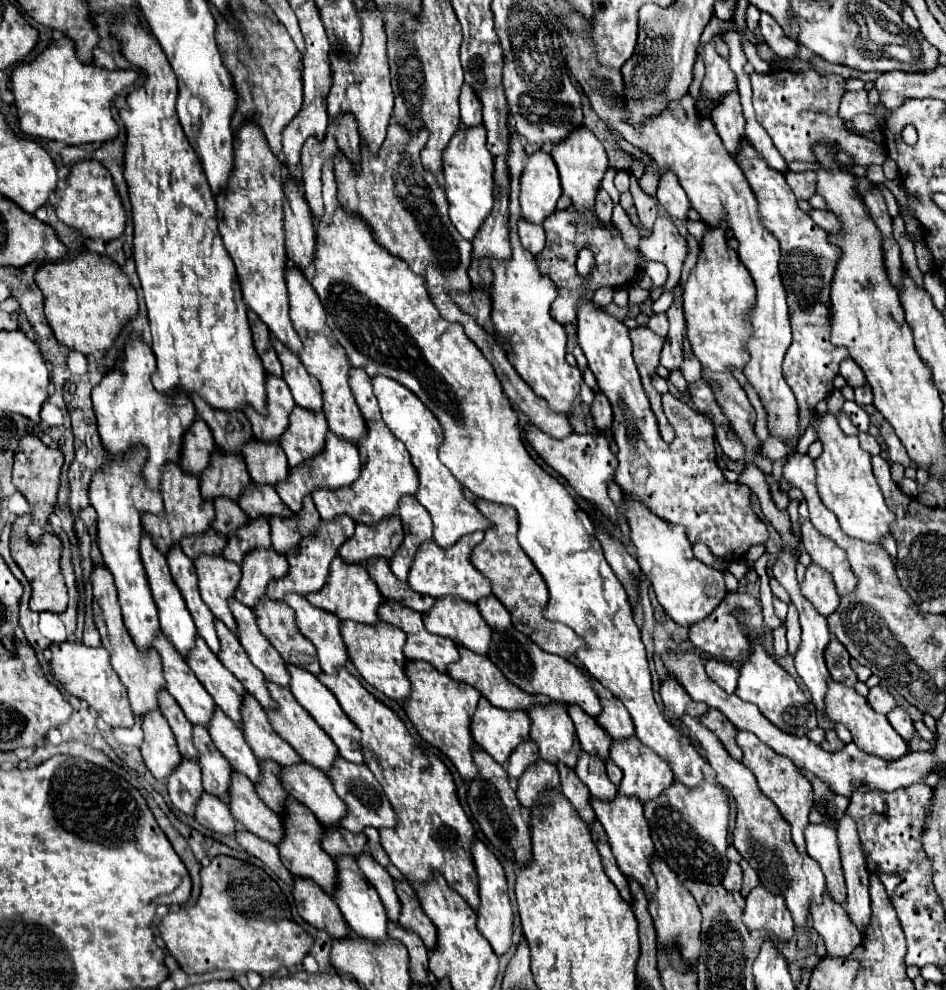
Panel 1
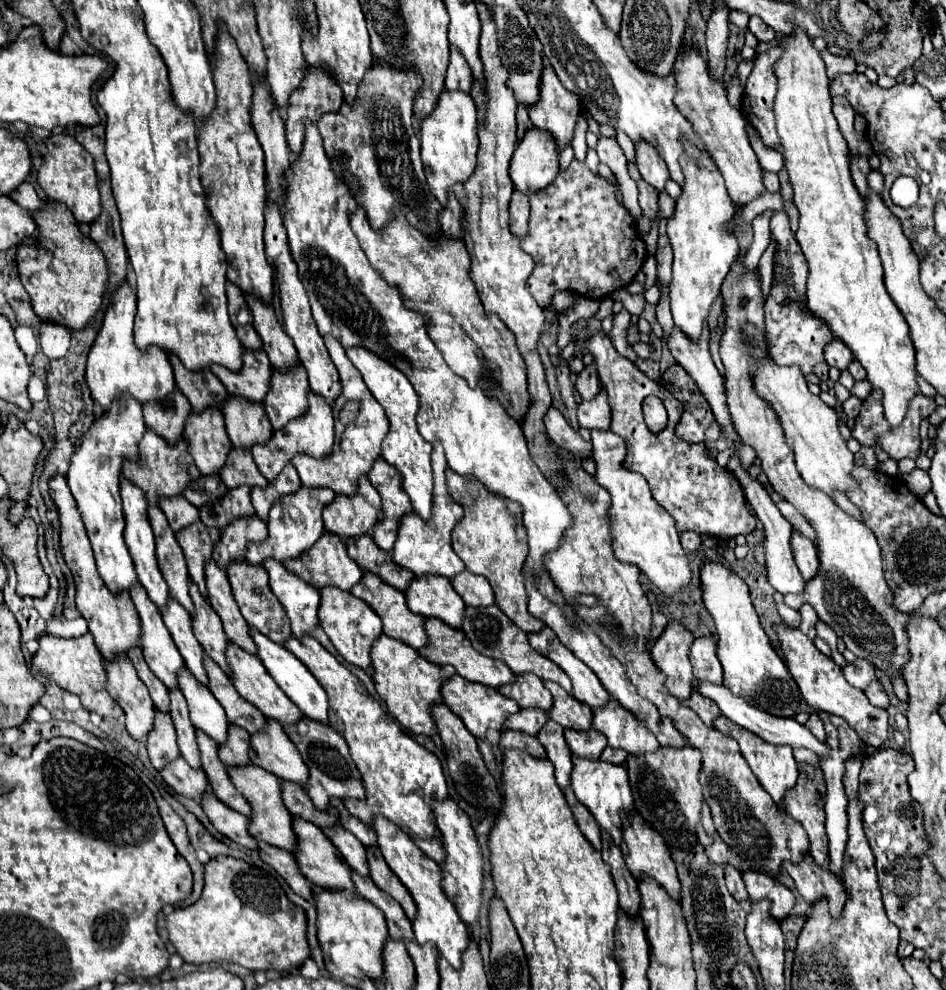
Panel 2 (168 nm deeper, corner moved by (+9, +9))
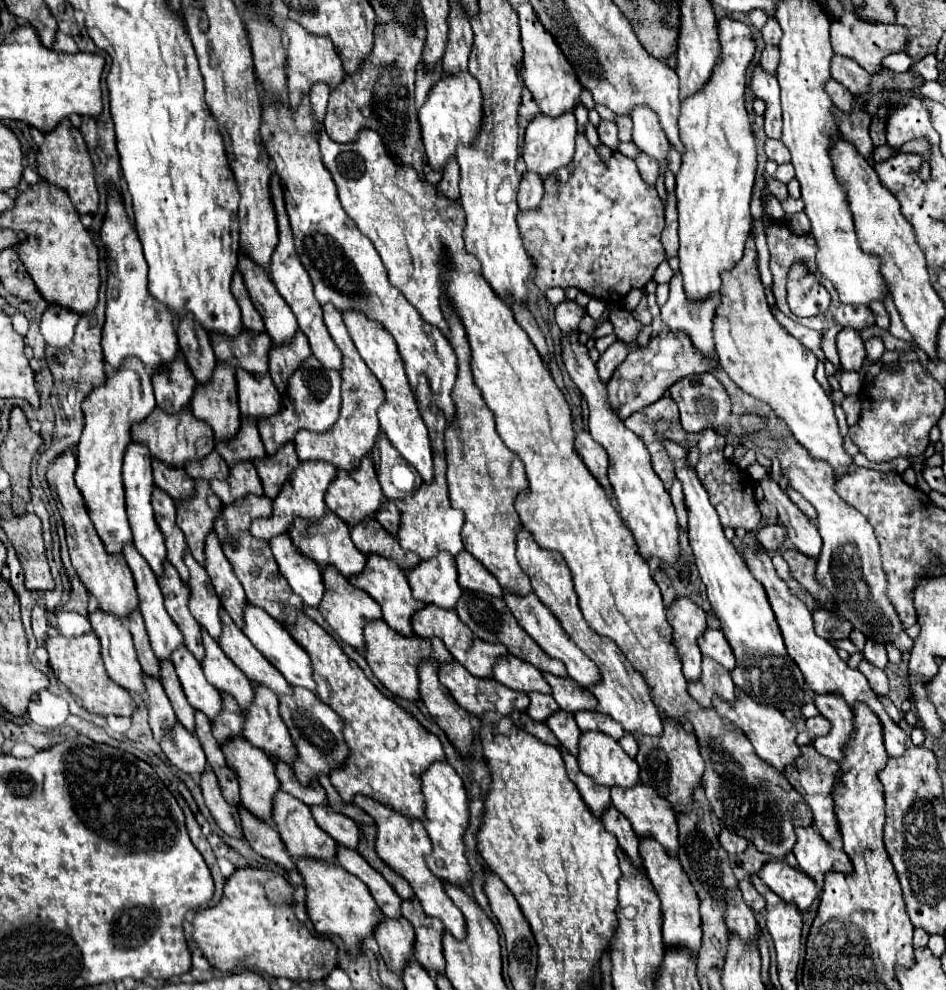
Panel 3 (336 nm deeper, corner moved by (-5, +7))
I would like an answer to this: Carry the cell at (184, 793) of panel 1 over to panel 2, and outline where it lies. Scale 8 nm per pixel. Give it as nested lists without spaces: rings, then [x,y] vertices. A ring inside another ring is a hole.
[[[155,708],[153,732],[149,732],[149,736],[147,736],[147,752],[157,770],[161,770],[161,766],[165,766],[167,762],[171,762],[179,756],[177,736],[175,736],[175,728],[171,724],[171,718],[167,712],[161,712],[159,708]]]

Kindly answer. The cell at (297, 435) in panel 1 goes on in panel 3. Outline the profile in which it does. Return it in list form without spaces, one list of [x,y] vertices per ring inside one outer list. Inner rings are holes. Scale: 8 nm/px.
[[[303,332],[295,334],[295,342],[291,346],[271,346],[269,354],[269,366],[271,366],[271,378],[279,394],[287,396],[287,382],[289,378],[301,368],[301,362],[305,362],[311,356],[309,342]]]

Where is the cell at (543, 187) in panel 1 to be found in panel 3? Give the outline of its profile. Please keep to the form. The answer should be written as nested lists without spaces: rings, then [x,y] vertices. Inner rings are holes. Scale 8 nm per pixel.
[[[537,114],[525,132],[523,160],[527,172],[535,172],[541,178],[547,178],[559,168],[569,166],[575,154],[575,136],[577,136],[577,122],[573,114],[565,114],[563,118],[543,118],[543,114]]]

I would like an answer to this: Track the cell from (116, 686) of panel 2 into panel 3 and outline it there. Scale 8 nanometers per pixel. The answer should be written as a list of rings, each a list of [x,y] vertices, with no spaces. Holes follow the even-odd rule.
[[[101,610],[89,614],[89,620],[91,620],[91,626],[93,626],[93,632],[99,636],[101,640],[101,654],[103,654],[103,660],[105,660],[105,668],[107,668],[107,674],[111,676],[113,682],[117,682],[119,686],[123,686],[125,690],[129,690],[135,698],[141,698],[147,702],[147,688],[145,688],[145,676],[143,676],[143,668],[137,660],[137,652],[135,652],[135,646],[133,646],[133,638],[131,638],[131,632],[127,628],[125,622],[119,622],[119,618],[111,616],[111,614],[103,614]]]

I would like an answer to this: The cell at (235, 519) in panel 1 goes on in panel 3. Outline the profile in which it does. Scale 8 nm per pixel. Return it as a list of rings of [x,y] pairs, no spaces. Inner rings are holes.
[[[213,452],[211,458],[207,458],[207,462],[191,462],[191,466],[187,466],[185,470],[193,480],[227,480],[229,478],[229,466],[223,462],[223,458]]]

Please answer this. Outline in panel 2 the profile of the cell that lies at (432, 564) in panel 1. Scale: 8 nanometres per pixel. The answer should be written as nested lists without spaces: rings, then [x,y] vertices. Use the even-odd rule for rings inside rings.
[[[433,444],[431,464],[433,464],[433,520],[421,520],[421,516],[417,516],[415,512],[405,514],[399,522],[399,532],[397,532],[397,540],[393,544],[391,556],[399,566],[409,568],[415,576],[441,574],[451,578],[465,568],[461,558],[451,548],[451,530],[461,520],[463,508],[449,496],[449,490],[445,484],[447,460],[445,460],[445,454],[441,452],[441,444]]]

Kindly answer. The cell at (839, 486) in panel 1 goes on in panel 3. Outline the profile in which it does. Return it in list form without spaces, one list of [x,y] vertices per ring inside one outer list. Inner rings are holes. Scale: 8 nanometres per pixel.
[[[749,238],[743,262],[731,274],[723,274],[723,306],[715,318],[715,348],[729,378],[747,394],[767,402],[785,420],[795,440],[807,448],[813,460],[827,462],[835,472],[853,464],[843,448],[833,402],[815,380],[817,356],[795,340],[771,314],[757,270],[755,242]]]

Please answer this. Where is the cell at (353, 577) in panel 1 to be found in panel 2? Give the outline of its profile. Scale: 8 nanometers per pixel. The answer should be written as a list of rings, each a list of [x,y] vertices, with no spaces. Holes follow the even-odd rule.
[[[323,532],[321,540],[317,540],[301,560],[289,560],[285,568],[317,590],[325,584],[333,584],[349,592],[363,576],[363,570],[347,556],[345,542],[331,532]]]

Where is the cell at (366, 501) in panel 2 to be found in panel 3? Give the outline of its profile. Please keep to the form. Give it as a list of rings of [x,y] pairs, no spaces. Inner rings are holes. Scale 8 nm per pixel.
[[[367,456],[355,474],[341,474],[327,490],[327,508],[349,526],[375,516],[383,502],[383,490],[377,480],[371,456]]]

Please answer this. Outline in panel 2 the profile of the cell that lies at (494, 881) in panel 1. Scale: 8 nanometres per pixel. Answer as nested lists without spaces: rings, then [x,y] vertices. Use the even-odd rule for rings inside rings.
[[[447,798],[445,802],[433,802],[433,814],[435,814],[435,824],[441,832],[441,840],[443,840],[443,850],[445,850],[445,858],[439,864],[443,880],[441,880],[441,888],[445,892],[445,896],[455,904],[459,916],[467,922],[473,924],[479,920],[479,906],[481,906],[481,888],[483,888],[483,858],[481,858],[481,850],[475,838],[475,832],[471,828],[469,816],[457,806],[457,802],[453,798]]]

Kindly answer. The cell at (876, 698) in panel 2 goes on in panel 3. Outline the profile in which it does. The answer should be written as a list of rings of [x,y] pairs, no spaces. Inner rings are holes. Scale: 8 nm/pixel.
[[[861,660],[859,670],[865,674],[865,678],[869,680],[869,684],[871,684],[871,688],[873,688],[875,694],[879,694],[879,696],[887,696],[887,694],[889,694],[889,678],[885,676],[883,670],[871,666],[871,664],[865,662],[865,660]]]

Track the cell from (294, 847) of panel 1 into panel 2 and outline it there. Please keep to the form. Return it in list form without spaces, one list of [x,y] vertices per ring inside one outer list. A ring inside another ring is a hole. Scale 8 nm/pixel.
[[[255,764],[229,766],[227,772],[229,772],[229,778],[233,780],[235,788],[245,796],[245,800],[249,800],[249,806],[251,806],[251,812],[253,812],[253,816],[249,818],[249,834],[257,842],[267,842],[271,846],[293,852],[295,850],[295,834],[293,834],[293,828],[291,828],[293,818],[289,816],[289,810],[283,804],[279,778],[273,776],[271,772],[265,772],[263,768],[257,768]]]

